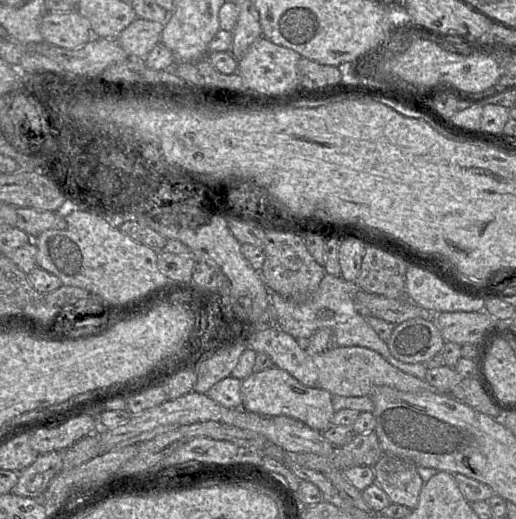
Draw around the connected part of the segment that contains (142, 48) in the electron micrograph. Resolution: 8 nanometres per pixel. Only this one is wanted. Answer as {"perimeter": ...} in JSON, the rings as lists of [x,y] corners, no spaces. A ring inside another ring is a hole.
{"perimeter":[[[136,18],[118,36],[117,41],[129,58],[144,59],[160,42],[163,24]]]}

